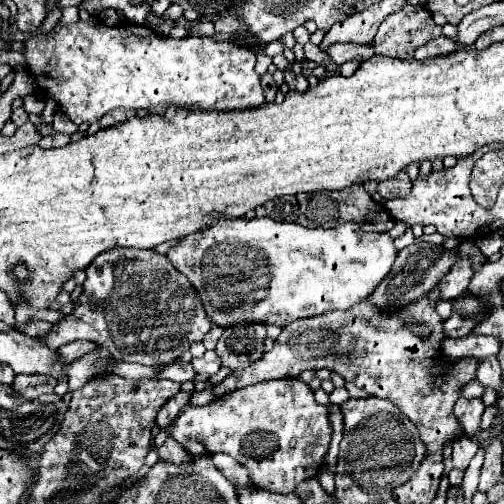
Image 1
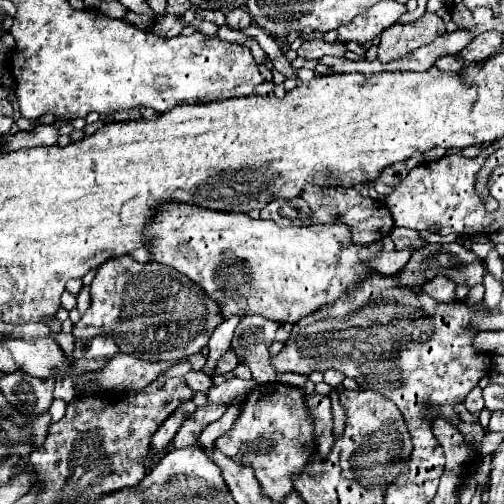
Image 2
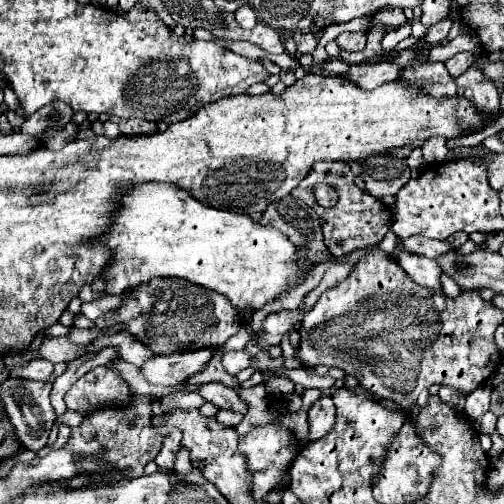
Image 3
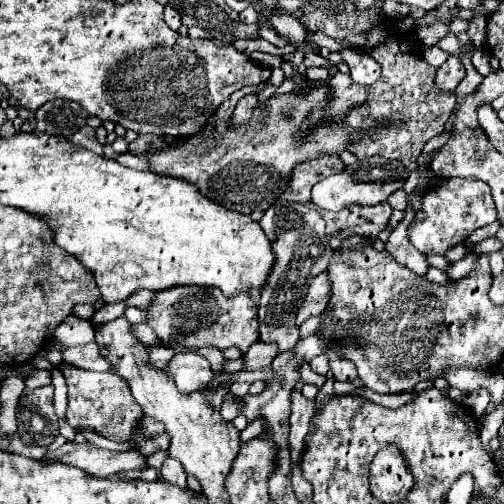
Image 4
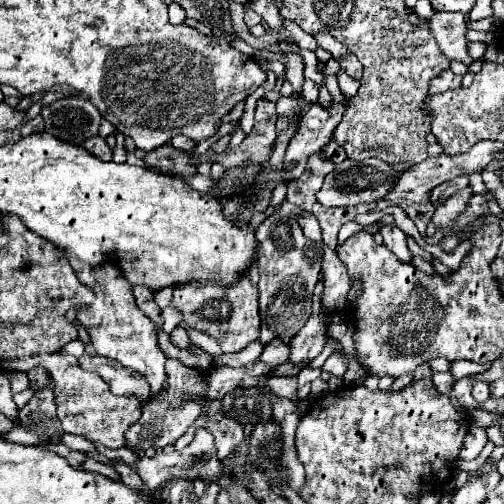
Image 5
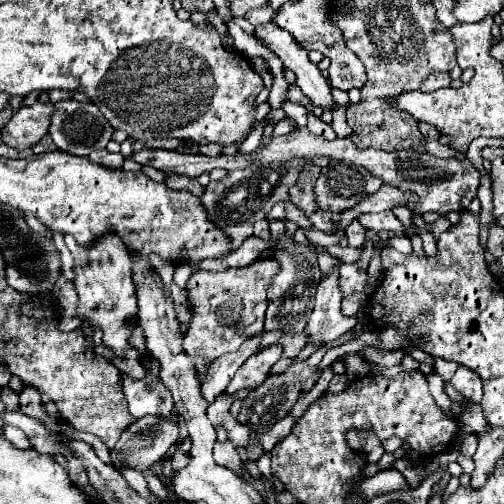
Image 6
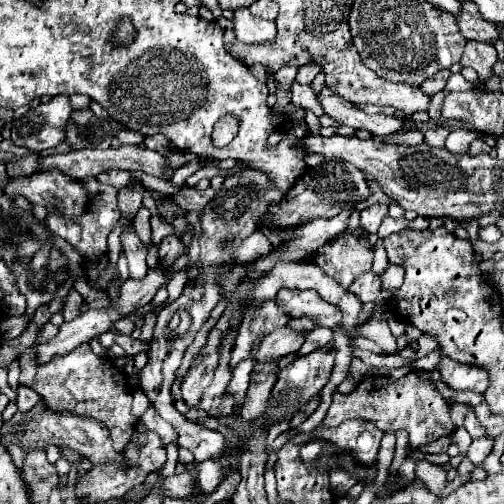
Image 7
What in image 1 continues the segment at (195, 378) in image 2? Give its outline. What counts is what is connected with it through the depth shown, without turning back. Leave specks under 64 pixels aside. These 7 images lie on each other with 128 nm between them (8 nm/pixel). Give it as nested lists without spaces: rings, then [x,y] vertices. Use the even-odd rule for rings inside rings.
[[[176,360],[176,362],[172,362],[172,364],[166,364],[164,370],[162,370],[158,376],[182,384],[182,382],[194,382],[196,372],[194,372],[194,368],[192,368],[190,364],[186,364],[186,362],[178,362],[178,360]]]

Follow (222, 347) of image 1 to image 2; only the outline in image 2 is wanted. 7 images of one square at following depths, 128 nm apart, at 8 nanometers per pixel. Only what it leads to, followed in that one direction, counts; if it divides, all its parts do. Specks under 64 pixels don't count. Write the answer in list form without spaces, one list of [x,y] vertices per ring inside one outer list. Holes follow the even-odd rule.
[[[254,314],[244,316],[234,332],[232,348],[236,356],[252,370],[252,376],[260,386],[276,382],[278,372],[270,362],[268,348],[274,342],[274,334],[280,326],[282,324],[274,320]]]

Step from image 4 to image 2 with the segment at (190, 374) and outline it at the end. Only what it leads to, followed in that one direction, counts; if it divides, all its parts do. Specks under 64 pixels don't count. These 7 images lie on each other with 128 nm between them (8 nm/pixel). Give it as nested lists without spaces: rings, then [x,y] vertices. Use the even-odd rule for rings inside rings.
[[[118,354],[118,356],[110,358],[106,368],[88,372],[80,378],[74,378],[74,386],[80,386],[86,380],[96,378],[104,390],[116,390],[116,392],[140,390],[140,388],[152,384],[160,374],[164,374],[178,362],[188,362],[188,356],[182,360],[172,360],[172,362],[148,362],[148,360],[140,360],[132,354]]]

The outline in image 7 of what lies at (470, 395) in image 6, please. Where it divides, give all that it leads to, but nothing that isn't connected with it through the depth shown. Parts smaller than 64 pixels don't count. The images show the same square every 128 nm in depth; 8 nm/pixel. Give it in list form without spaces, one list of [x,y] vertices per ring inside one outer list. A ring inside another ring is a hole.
[[[440,356],[438,362],[438,372],[442,374],[442,380],[452,388],[452,390],[474,390],[484,394],[488,384],[490,384],[490,374],[488,370],[474,366],[474,364],[462,364],[456,362],[448,356]]]

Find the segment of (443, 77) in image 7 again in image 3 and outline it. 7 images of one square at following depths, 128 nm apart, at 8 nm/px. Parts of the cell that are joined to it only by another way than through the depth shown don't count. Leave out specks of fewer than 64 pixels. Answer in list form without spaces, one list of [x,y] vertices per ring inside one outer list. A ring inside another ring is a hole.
[[[460,52],[460,54],[456,54],[454,58],[450,58],[444,66],[446,66],[446,70],[448,70],[448,74],[450,74],[452,78],[458,78],[458,76],[464,74],[470,66],[474,66],[474,62],[476,62],[476,56],[474,56],[474,54],[470,54],[470,52]]]

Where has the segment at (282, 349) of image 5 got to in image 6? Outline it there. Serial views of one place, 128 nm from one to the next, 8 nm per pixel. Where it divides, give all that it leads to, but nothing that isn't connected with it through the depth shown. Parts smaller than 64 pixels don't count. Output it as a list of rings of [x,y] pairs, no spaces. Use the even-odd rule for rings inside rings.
[[[306,332],[284,334],[280,338],[280,344],[284,344],[284,358],[296,358],[300,354],[300,350],[308,344],[308,336],[306,336]]]

